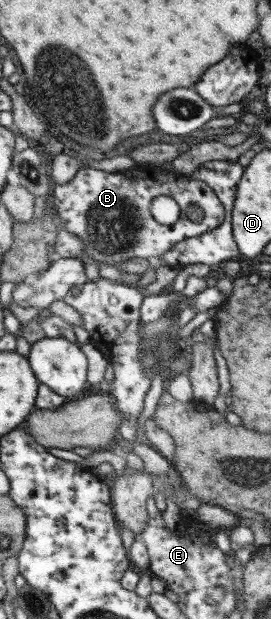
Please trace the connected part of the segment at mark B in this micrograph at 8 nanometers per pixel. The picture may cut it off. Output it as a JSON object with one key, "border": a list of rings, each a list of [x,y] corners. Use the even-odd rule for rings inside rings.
{"border":[[[157,163],[135,164],[130,169],[112,173],[90,167],[80,168],[72,181],[54,186],[50,202],[57,210],[59,224],[70,233],[74,233],[76,237],[80,237],[84,255],[92,259],[98,268],[100,265],[118,267],[120,263],[134,257],[145,262],[146,257],[156,257],[175,243],[208,232],[224,220],[222,205],[215,197],[215,193],[203,181],[192,180],[186,178],[185,174],[164,170]],[[159,196],[170,197],[180,209],[178,218],[170,225],[156,222],[150,214],[151,202]]]}

